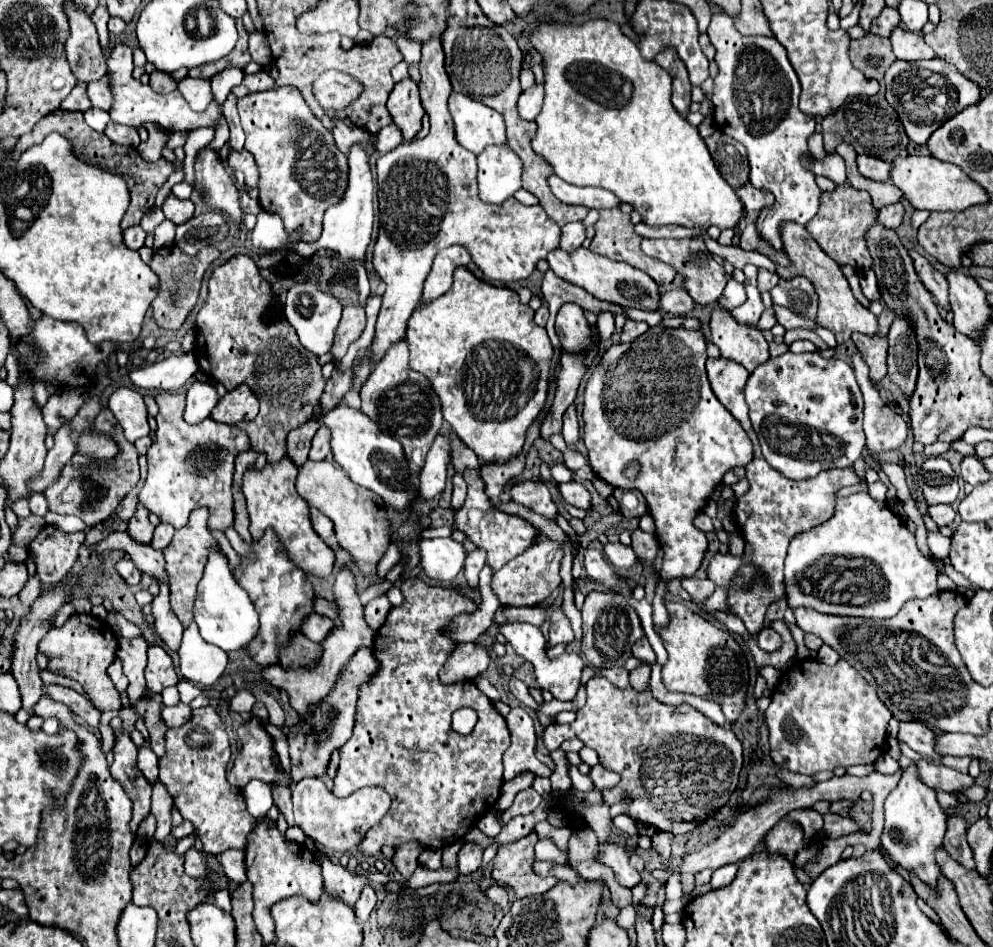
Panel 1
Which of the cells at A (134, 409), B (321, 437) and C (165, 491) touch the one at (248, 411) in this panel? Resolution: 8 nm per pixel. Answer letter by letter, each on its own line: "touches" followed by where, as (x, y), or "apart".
A: apart
B: apart
C: touches (223, 423)

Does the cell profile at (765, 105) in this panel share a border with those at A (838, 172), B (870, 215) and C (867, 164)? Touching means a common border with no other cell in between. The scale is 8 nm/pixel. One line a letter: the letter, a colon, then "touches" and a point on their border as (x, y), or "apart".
A: touches (806, 167)
B: touches (817, 210)
C: apart

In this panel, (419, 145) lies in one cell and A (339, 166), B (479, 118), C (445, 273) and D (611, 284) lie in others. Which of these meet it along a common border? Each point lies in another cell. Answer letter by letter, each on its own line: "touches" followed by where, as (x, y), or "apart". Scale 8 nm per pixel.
A: apart
B: touches (454, 128)
C: touches (432, 263)
D: touches (549, 252)

